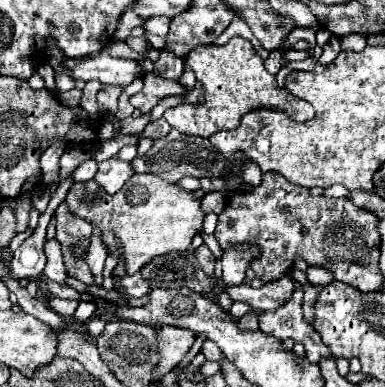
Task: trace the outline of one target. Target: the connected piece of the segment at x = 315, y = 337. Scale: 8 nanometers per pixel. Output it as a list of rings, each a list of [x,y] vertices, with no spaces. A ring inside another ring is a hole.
[[[302,289],[294,291],[294,297],[276,311],[266,311],[258,317],[260,331],[274,335],[276,339],[294,339],[306,345],[306,357],[318,363],[324,357],[332,357],[330,349],[322,343],[322,337],[302,319]]]

